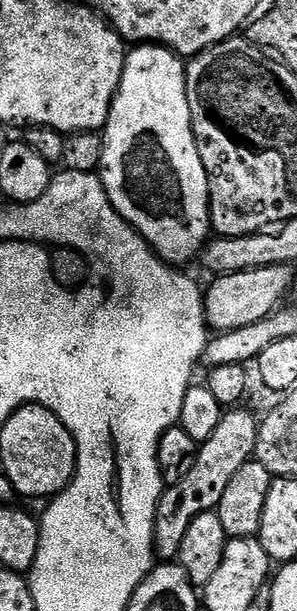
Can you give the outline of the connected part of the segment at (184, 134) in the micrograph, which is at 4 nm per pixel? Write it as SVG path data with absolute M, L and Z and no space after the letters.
M136 44L127 51L124 60L124 71L118 92L112 101L108 122L102 131L104 151L98 171L99 181L106 188L110 196L112 206L118 211L121 218L125 218L129 226L132 226L156 252L156 257L163 258L169 264L181 264L188 262L192 257L203 251L210 238L210 219L208 217L208 177L206 168L202 164L202 156L198 156L198 144L192 131L192 117L190 116L190 100L186 92L186 62L180 55L168 50L165 46L155 44Z

